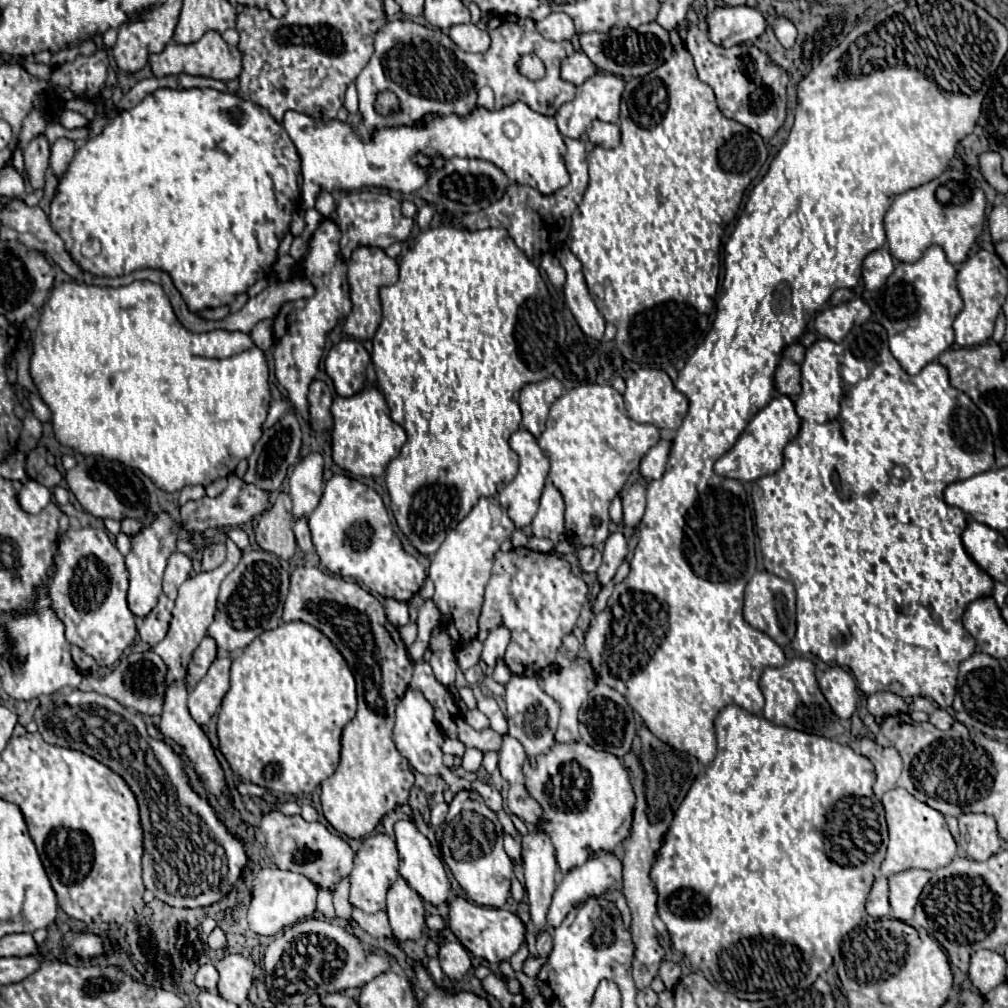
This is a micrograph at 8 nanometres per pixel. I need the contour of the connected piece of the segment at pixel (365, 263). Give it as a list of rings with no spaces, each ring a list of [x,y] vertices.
[[[359,247],[353,251],[349,259],[349,269],[347,269],[347,281],[351,289],[351,301],[353,301],[353,311],[347,315],[345,325],[343,325],[343,335],[357,339],[357,341],[369,341],[377,333],[381,325],[381,303],[379,303],[379,289],[385,285],[393,285],[397,281],[397,261],[387,257],[383,249],[379,247]]]

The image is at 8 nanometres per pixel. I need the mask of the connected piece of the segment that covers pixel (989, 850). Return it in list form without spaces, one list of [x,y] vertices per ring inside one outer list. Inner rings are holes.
[[[963,813],[959,817],[959,833],[965,843],[967,857],[975,861],[987,861],[1001,847],[1001,837],[997,835],[997,823],[985,813]]]

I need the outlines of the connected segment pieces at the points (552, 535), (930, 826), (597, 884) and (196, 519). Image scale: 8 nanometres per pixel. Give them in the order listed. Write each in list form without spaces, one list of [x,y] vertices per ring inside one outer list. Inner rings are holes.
[[[547,481],[543,495],[541,495],[539,511],[531,523],[533,535],[535,537],[549,537],[551,541],[563,539],[563,533],[565,533],[563,509],[565,509],[565,503],[563,503],[559,489],[551,481]]]
[[[895,787],[893,791],[885,793],[881,797],[887,825],[889,825],[889,847],[887,857],[881,863],[881,873],[885,877],[907,871],[907,869],[927,869],[937,871],[951,863],[951,859],[957,855],[955,851],[955,839],[939,811],[925,805],[923,801],[917,801],[907,789]]]
[[[599,853],[599,855],[593,855],[585,865],[581,867],[575,867],[571,869],[563,879],[561,883],[557,885],[555,893],[553,893],[553,903],[549,907],[549,913],[547,913],[547,923],[551,929],[559,927],[561,921],[565,919],[565,915],[577,907],[579,903],[583,903],[585,899],[589,897],[597,897],[599,893],[605,893],[605,891],[613,891],[613,889],[621,889],[623,887],[623,865],[619,861],[617,855],[613,853]]]
[[[229,475],[227,481],[229,481],[227,489],[219,497],[215,497],[215,499],[203,497],[201,501],[189,501],[187,505],[181,507],[181,523],[183,523],[185,531],[203,533],[209,527],[241,527],[241,525],[253,521],[257,515],[263,515],[271,507],[269,491],[257,489],[255,485],[245,483],[237,475]]]

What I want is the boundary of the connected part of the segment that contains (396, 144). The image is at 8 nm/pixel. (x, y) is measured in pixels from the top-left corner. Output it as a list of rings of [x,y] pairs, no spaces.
[[[515,103],[499,111],[477,107],[467,117],[449,115],[439,119],[427,115],[421,127],[379,129],[367,143],[357,137],[351,125],[337,119],[323,123],[311,119],[309,115],[287,111],[283,117],[283,127],[287,129],[301,157],[303,209],[315,205],[315,195],[319,191],[387,187],[405,195],[415,193],[427,181],[427,171],[411,163],[411,157],[417,151],[427,155],[443,155],[445,159],[457,155],[491,161],[503,169],[509,181],[529,187],[533,185],[543,195],[551,195],[569,183],[569,173],[565,167],[565,143],[555,119],[531,111],[525,103]]]

